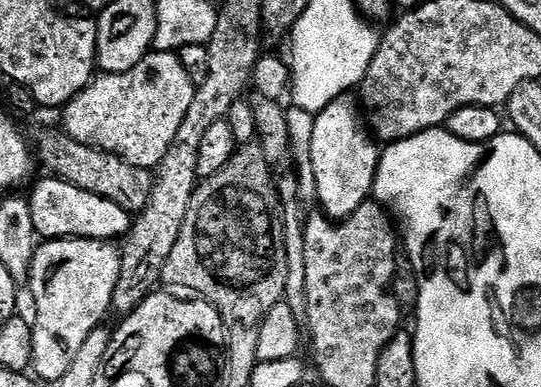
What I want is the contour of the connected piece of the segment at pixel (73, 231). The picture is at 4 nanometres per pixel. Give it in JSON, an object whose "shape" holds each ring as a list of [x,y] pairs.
{"shape":[[[45,177],[28,195],[32,209],[32,225],[43,240],[51,239],[105,239],[121,240],[128,232],[132,222],[131,212],[120,209],[120,205],[108,201],[108,197],[96,197],[88,189],[76,189],[63,179]]]}

